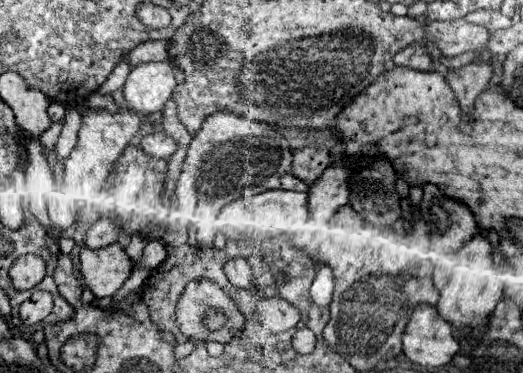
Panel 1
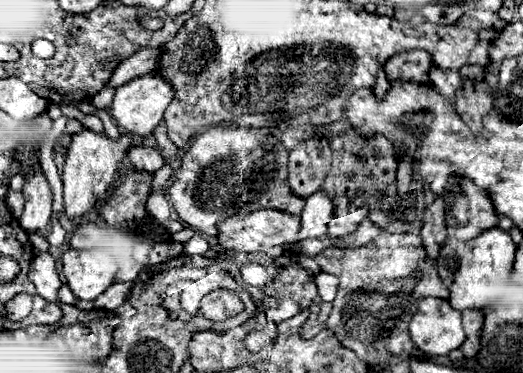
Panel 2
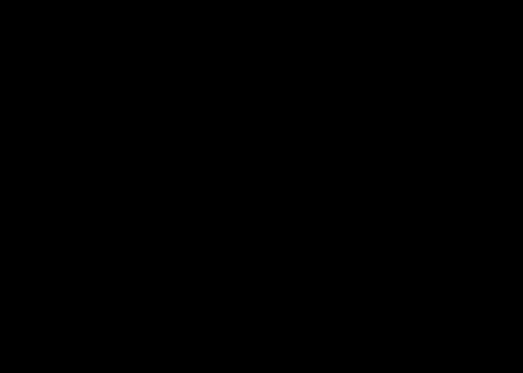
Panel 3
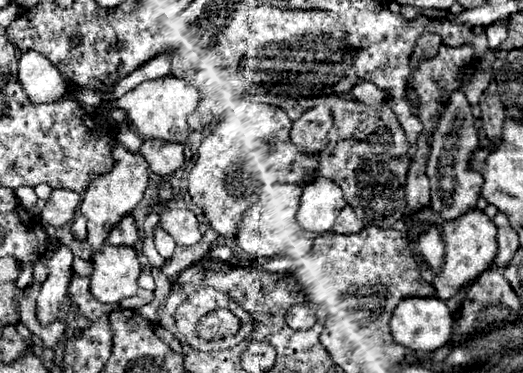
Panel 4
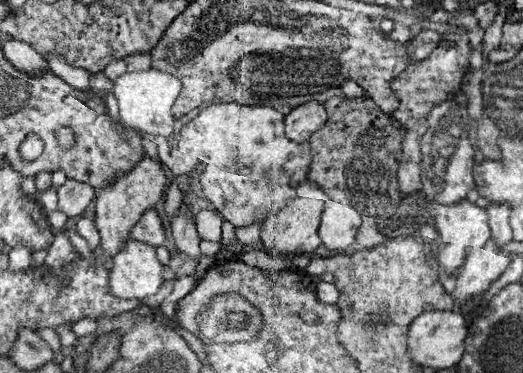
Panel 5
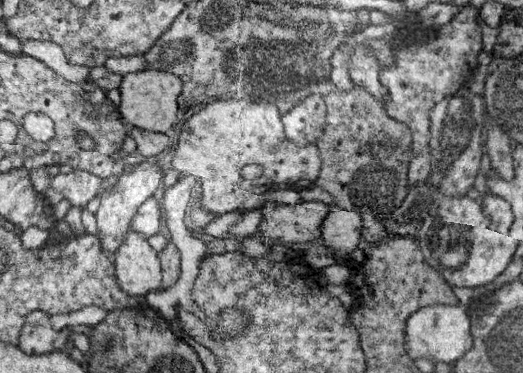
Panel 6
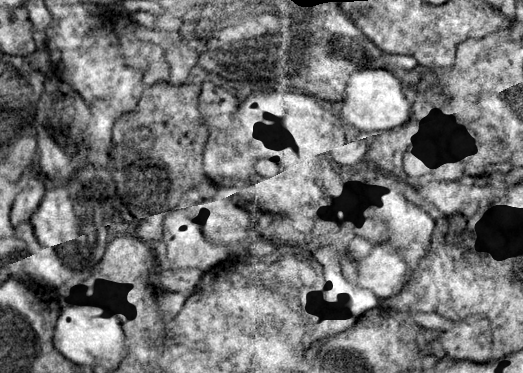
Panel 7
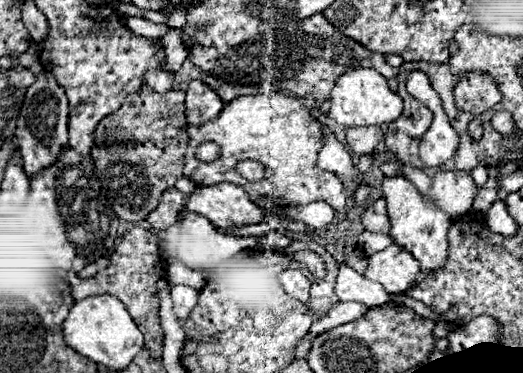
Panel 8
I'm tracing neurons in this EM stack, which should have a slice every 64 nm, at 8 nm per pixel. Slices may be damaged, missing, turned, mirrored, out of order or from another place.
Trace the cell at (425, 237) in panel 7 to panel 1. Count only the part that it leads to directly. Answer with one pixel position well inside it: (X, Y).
(105, 134)

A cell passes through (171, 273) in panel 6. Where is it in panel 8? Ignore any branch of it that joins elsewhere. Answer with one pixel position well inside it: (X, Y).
(355, 258)

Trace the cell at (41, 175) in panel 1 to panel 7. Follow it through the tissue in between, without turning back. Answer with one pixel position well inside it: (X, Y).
(448, 196)

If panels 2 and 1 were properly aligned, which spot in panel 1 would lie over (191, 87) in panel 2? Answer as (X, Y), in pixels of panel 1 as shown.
(198, 76)

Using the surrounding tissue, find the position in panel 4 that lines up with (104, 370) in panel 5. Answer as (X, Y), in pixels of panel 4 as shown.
(94, 371)

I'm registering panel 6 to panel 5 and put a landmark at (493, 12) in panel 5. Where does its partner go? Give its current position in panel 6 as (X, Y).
(499, 6)

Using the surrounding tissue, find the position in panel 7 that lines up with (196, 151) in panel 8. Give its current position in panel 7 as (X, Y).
(213, 145)

